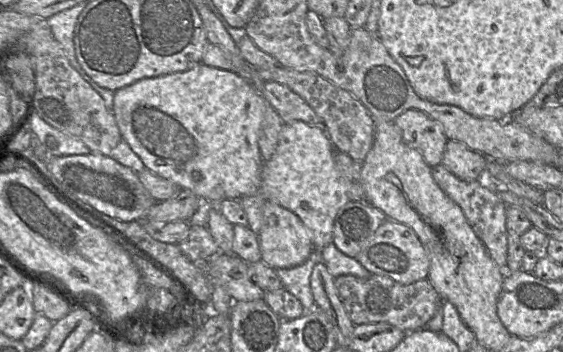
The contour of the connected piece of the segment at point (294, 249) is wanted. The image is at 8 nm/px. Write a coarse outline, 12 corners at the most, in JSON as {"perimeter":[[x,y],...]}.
{"perimeter":[[263,205],[258,241],[262,261],[296,267],[315,250],[295,213]]}

